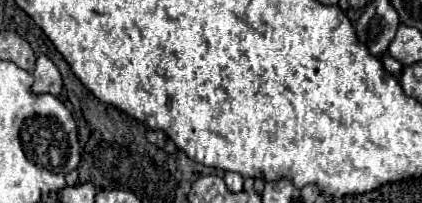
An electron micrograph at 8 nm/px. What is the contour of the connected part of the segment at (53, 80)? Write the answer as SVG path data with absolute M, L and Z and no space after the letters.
M47 56L37 58L33 76L35 76L35 84L33 84L35 94L53 94L53 96L57 96L63 88L61 74L59 74L57 66Z

